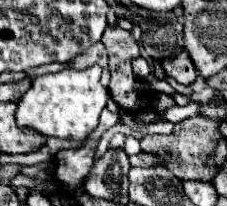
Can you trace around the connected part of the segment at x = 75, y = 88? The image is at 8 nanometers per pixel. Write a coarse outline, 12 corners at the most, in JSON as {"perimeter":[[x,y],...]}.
{"perimeter":[[102,69],[42,75],[16,123],[44,137],[84,141],[110,93]]}

